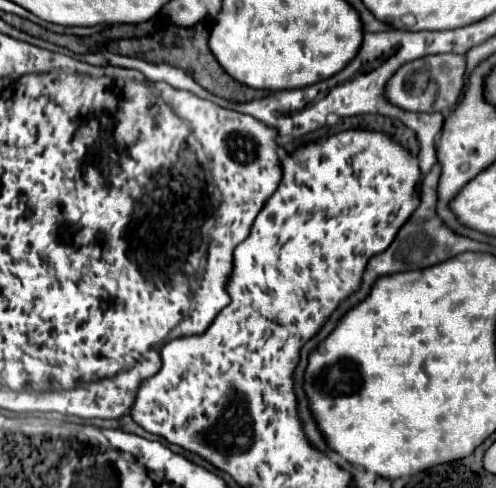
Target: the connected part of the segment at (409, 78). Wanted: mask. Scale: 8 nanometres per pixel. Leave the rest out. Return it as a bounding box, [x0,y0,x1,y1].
[385,54,465,112]

